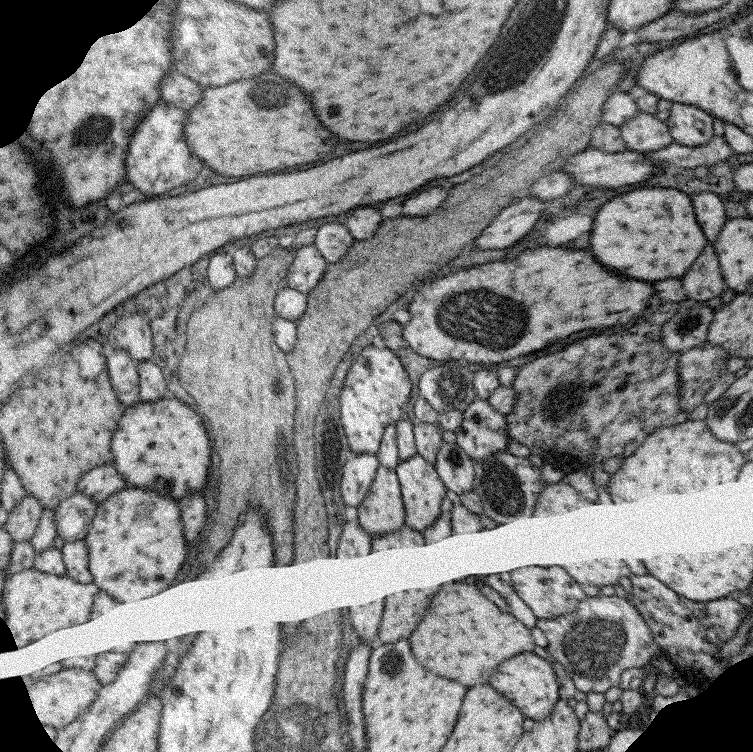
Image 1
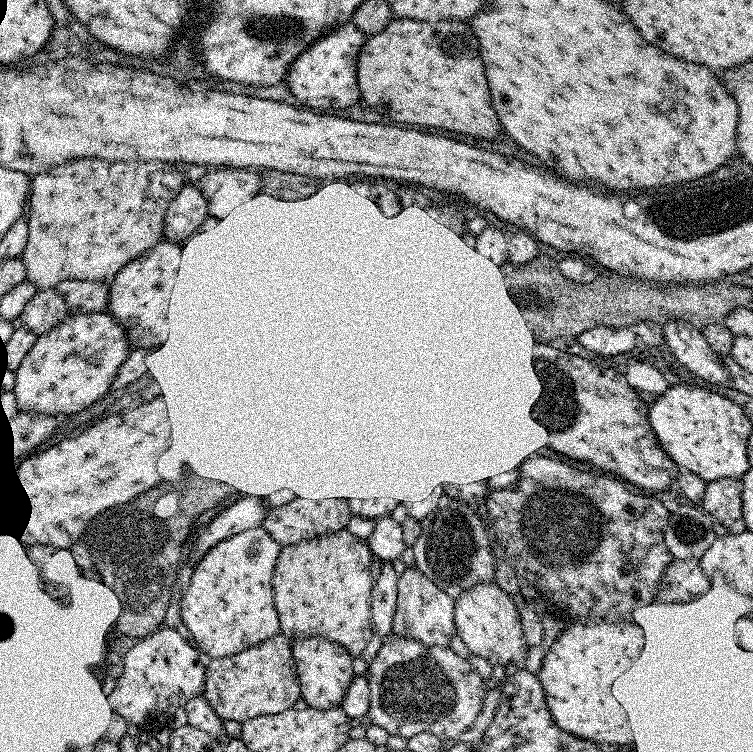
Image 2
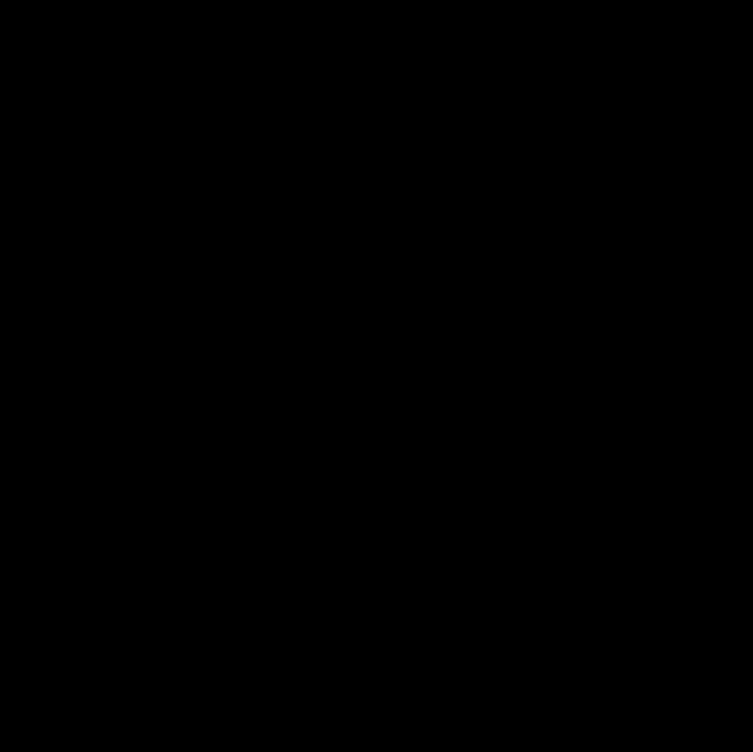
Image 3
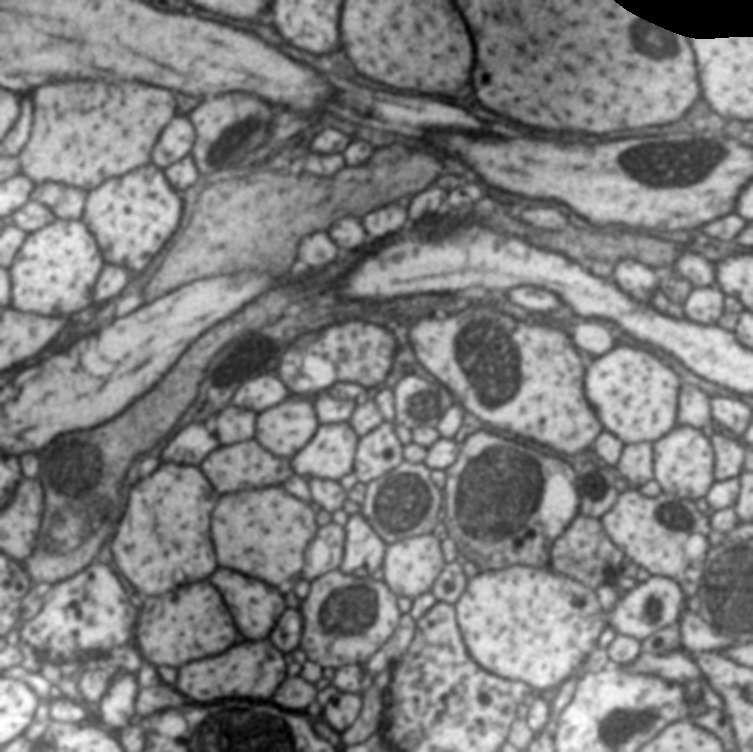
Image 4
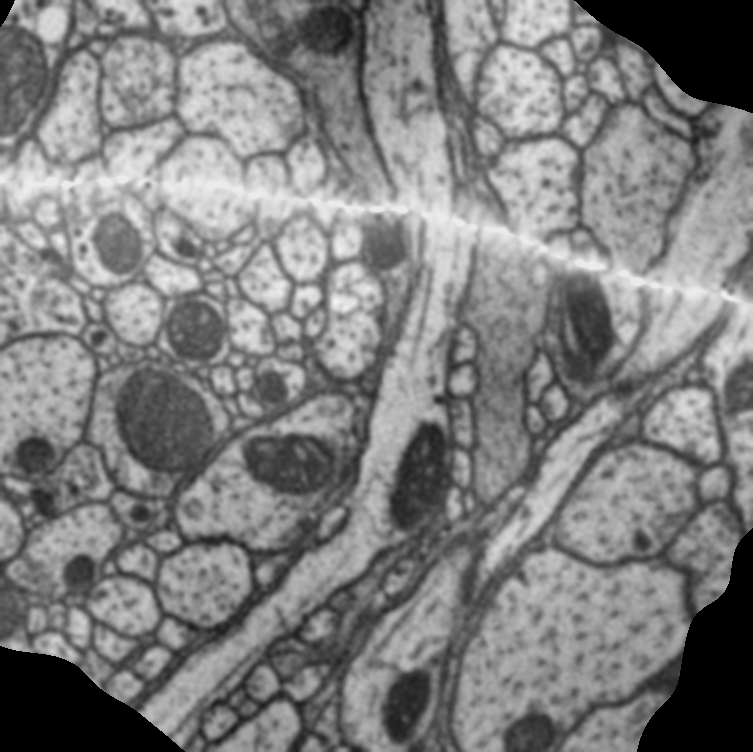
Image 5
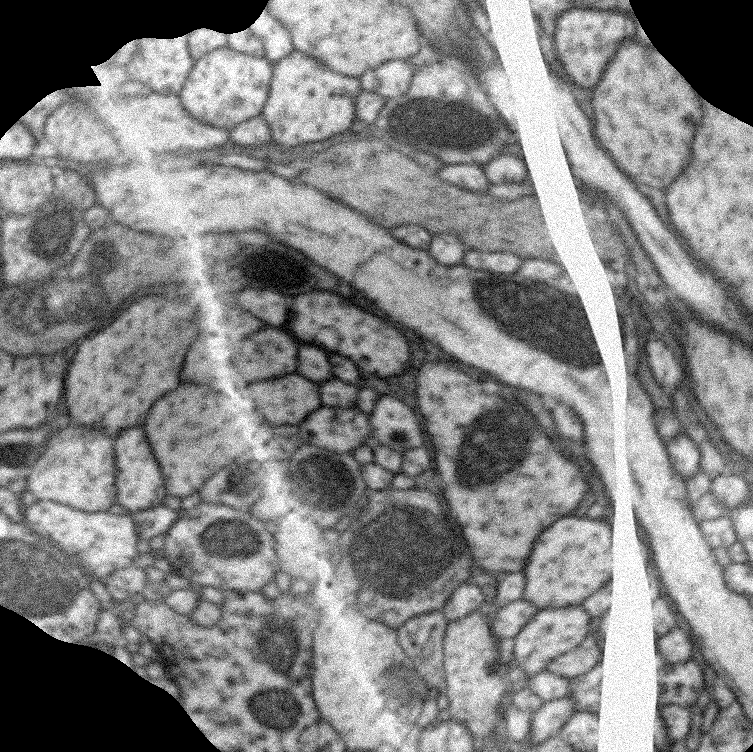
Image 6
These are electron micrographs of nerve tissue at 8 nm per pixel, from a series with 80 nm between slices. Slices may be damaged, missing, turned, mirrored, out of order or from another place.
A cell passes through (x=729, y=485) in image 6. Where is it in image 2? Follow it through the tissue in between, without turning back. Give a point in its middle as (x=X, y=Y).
(x=744, y=323)

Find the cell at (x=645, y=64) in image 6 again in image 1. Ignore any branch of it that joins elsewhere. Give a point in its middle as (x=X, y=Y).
(x=253, y=129)

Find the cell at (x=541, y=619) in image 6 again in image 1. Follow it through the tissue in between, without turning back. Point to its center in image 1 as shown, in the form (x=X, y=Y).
(x=749, y=253)

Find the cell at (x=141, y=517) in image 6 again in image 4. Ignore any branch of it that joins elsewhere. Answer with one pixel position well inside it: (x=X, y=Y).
(x=286, y=635)

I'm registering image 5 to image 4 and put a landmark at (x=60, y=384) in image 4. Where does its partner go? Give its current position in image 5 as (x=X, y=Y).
(x=406, y=54)

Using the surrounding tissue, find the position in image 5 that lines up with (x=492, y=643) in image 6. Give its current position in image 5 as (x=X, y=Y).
(x=107, y=551)

